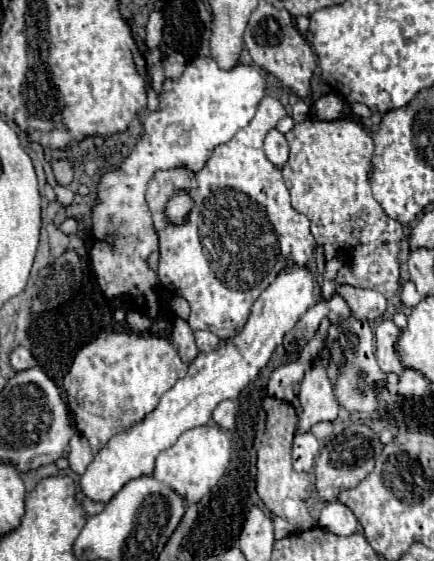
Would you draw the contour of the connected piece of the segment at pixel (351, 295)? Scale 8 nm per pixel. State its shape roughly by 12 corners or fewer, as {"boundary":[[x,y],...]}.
{"boundary":[[338,286],[358,320],[376,320],[386,298],[376,290]]}

